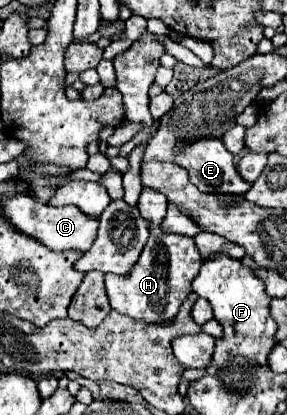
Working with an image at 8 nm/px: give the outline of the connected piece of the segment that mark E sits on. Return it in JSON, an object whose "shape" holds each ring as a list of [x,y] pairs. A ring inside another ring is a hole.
{"shape":[[[201,137],[191,143],[181,143],[175,149],[175,163],[187,169],[189,181],[203,193],[235,193],[235,195],[245,195],[249,191],[249,183],[243,181],[233,165],[233,155],[227,153],[223,143],[215,137]]]}

